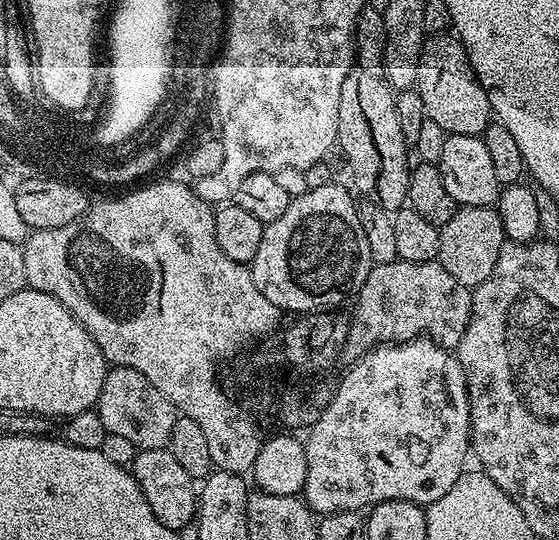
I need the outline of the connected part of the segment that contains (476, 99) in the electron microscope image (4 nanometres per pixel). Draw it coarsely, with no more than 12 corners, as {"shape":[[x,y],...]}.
{"shape":[[451,32],[425,40],[414,87],[427,120],[479,137],[490,99]]}

